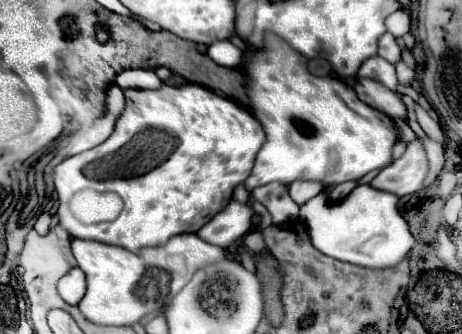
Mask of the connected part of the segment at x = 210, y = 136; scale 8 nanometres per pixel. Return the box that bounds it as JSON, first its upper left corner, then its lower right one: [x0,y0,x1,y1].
[54,83,264,251]

